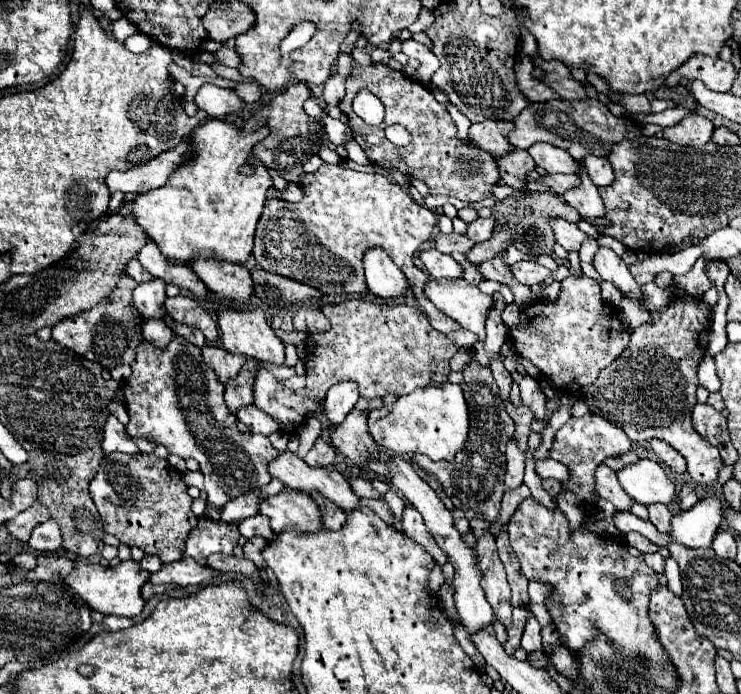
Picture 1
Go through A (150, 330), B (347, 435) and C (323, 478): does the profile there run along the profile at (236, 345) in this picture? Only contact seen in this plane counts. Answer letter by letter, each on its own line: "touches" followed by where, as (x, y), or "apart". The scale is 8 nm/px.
A: apart
B: apart
C: apart

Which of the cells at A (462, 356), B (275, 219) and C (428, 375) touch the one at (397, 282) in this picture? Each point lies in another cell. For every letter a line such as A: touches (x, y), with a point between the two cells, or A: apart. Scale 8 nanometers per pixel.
A: apart
B: touches (389, 258)
C: touches (386, 302)

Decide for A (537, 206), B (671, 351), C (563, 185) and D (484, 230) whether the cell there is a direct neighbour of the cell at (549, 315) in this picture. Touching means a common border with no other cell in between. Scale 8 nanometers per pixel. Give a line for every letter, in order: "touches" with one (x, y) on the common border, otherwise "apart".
A: apart
B: touches (609, 364)
C: apart
D: apart

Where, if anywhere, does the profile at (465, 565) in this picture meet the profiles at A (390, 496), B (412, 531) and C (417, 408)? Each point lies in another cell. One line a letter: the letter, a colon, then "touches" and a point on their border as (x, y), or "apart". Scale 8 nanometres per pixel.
A: touches (399, 494)
B: touches (427, 530)
C: touches (398, 455)

